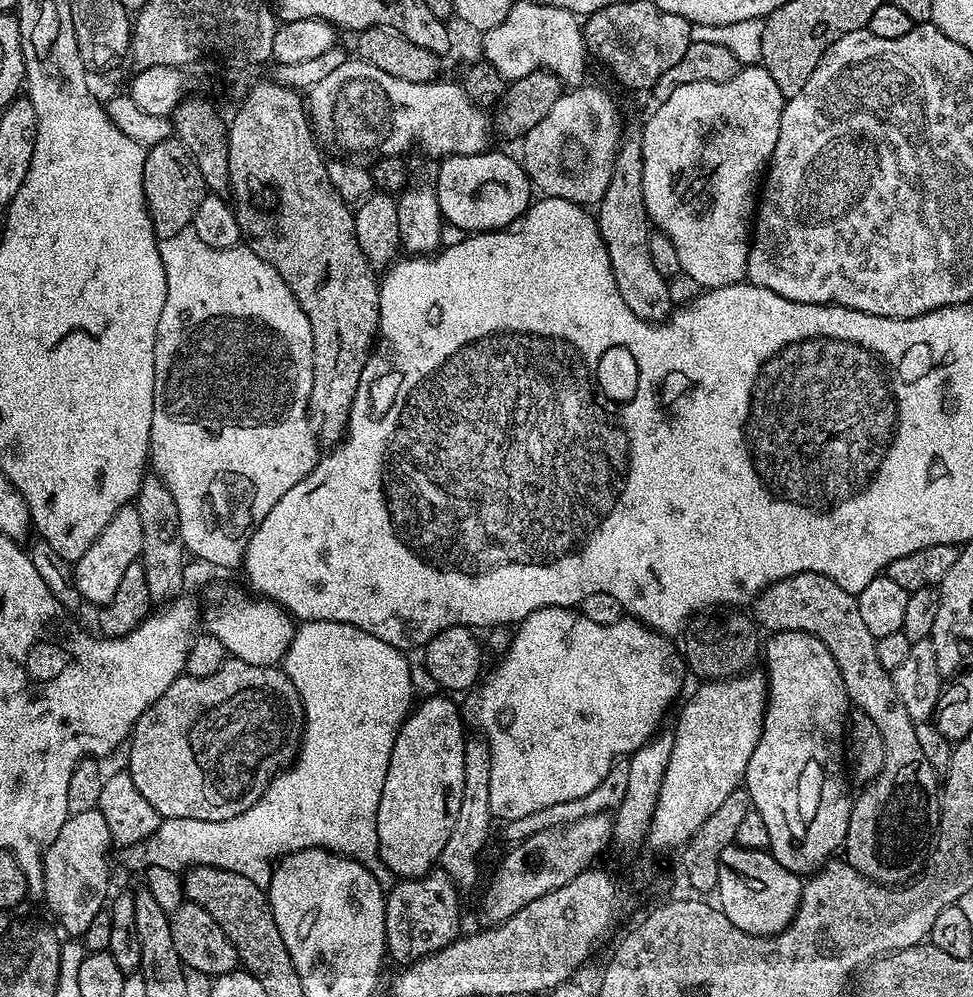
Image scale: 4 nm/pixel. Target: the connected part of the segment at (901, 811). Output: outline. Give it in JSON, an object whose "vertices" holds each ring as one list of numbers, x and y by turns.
{"vertices":[[795,572,792,576,774,582,755,597,755,608,754,619,765,633,805,632,823,642,826,650,834,654,834,662,838,662,838,670,842,674,851,707,864,712,870,722,878,726,884,747,882,770,873,780,863,785,864,793,860,797,857,795,852,801,852,813,842,852,848,864,854,866,854,870,858,870,876,884,899,886,909,883,924,867,934,844,936,827,940,821,941,785,938,783,937,772,932,769,930,762,926,762,926,754,922,754,920,749,916,733,917,721,912,720,910,714,906,714,906,706,902,706,898,690,894,690,892,674,884,669,882,662,878,662,877,639,865,625,858,610,856,596,842,590,838,582,817,572]]}

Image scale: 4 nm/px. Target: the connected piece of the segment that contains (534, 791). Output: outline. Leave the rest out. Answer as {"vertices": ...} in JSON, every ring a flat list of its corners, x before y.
{"vertices":[[539,608,537,612,521,620,515,632,508,651,499,657,500,665,479,681,474,692,476,697,472,700,472,716,476,719,477,726,484,731,481,732,483,739,487,740,490,746,490,810,493,817,500,822,526,818,526,814,534,814,534,810,546,810,546,806,570,802,590,794,590,790,594,790,598,782,609,779,611,772,608,771,619,756,631,756,636,749,657,735,659,728,656,727,663,722,672,699,679,694,680,687,684,684,684,676,686,677,685,657,676,656,672,649,673,641,659,632,653,632,647,624,642,624,635,618,622,618,613,624,599,624,570,608]]}

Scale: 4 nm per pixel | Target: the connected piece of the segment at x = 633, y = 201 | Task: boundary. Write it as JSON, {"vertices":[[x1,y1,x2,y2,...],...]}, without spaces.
{"vertices":[[621,139,620,148,614,158,614,170,610,174,610,186,606,186,606,194,600,199,595,218,600,227,602,242,610,254,610,266,622,302,626,302,630,311,648,324,659,324,671,317,674,301,669,281,664,280,662,274,658,274,650,258,650,221,644,205,643,169,644,155,639,139]]}

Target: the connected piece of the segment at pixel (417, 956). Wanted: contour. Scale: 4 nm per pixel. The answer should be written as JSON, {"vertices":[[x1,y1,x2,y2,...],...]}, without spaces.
{"vertices":[[442,870,427,872,424,876,410,876,400,878,387,889,384,902,386,914,386,942,384,947,387,955,397,960,397,965,407,966,442,950,448,944,453,944,461,935,460,929,460,904,456,901,458,889,452,879]]}

